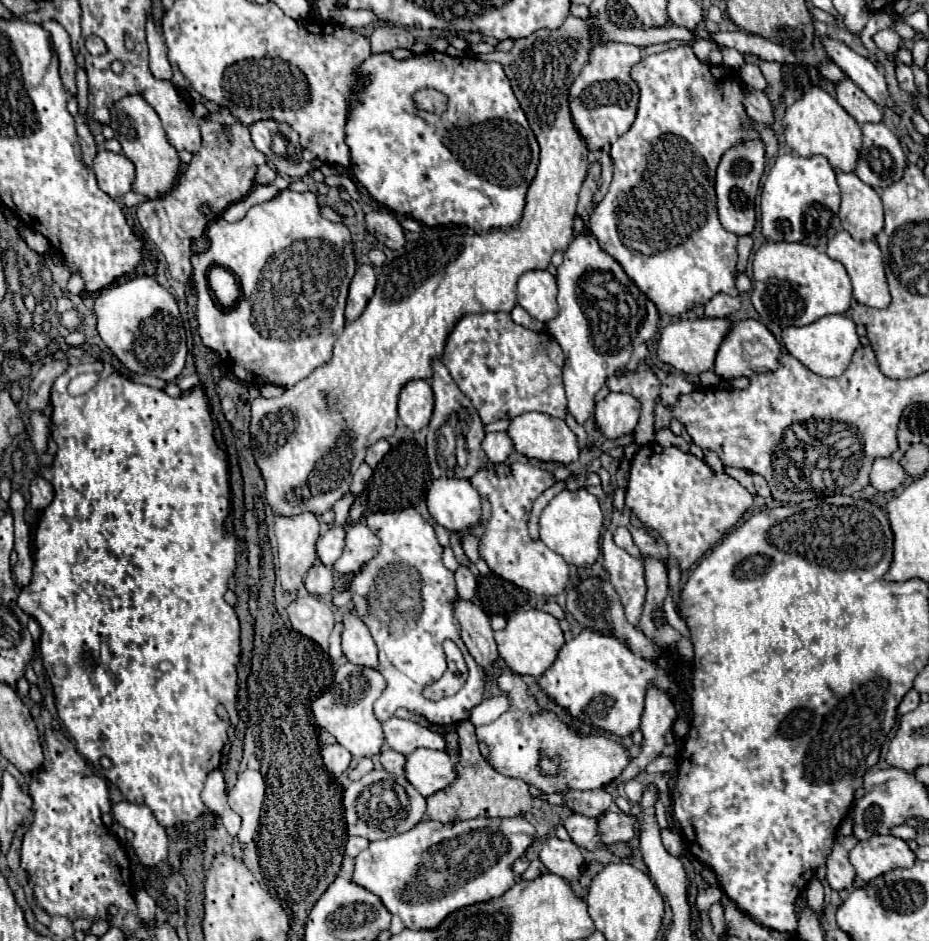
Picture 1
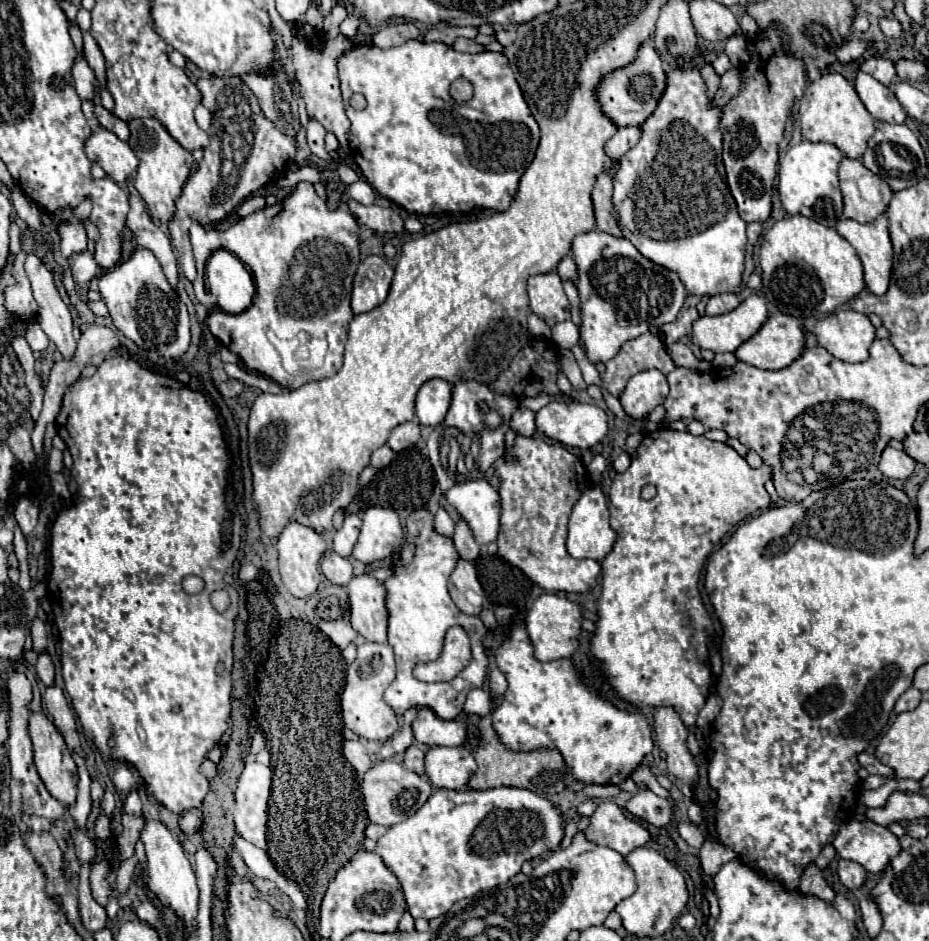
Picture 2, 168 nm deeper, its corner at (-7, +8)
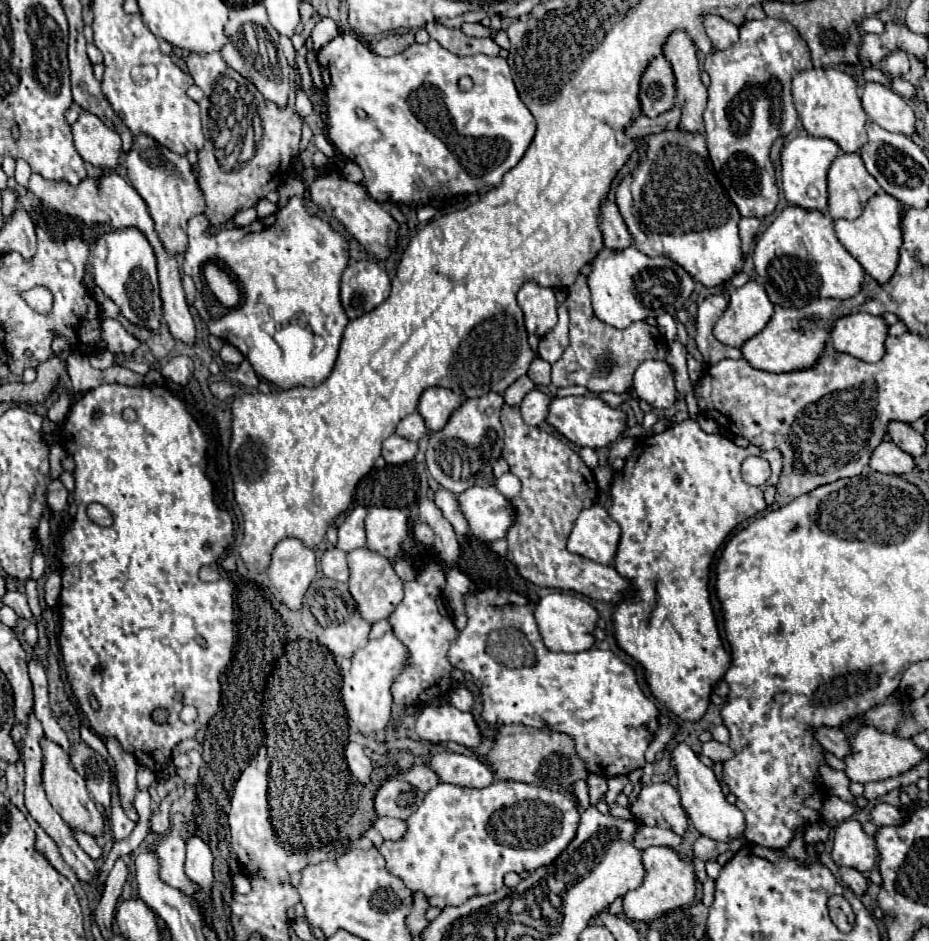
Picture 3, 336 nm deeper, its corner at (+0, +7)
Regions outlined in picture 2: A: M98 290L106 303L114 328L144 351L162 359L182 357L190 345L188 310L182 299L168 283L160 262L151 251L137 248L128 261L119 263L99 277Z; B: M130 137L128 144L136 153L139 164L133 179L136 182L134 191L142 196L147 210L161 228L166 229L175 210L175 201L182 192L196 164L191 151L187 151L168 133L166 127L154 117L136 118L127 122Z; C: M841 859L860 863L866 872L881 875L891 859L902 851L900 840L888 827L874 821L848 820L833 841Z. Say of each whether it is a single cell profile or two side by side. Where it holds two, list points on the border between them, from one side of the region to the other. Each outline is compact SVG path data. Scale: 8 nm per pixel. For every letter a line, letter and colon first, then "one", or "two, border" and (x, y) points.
A: one
B: one
C: one

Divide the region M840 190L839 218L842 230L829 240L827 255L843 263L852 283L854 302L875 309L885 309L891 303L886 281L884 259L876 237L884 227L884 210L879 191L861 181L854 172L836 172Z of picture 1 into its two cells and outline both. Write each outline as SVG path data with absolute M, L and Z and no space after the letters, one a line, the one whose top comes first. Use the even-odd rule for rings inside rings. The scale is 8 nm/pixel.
M836 172L836 180L840 190L838 215L842 230L848 231L853 239L858 241L876 239L884 227L884 210L879 191L861 181L854 172Z
M840 230L829 240L825 247L827 255L843 263L852 283L854 302L875 309L885 309L891 303L891 294L886 281L884 259L876 239L858 241L848 231Z

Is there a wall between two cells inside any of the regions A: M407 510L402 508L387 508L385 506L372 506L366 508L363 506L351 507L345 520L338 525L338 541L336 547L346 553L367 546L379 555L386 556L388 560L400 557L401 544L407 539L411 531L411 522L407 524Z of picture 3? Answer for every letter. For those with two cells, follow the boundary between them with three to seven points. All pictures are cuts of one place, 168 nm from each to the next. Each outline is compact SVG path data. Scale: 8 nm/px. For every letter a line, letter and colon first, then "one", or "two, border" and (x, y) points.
A: two, border (369, 508), (363, 521), (366, 545)

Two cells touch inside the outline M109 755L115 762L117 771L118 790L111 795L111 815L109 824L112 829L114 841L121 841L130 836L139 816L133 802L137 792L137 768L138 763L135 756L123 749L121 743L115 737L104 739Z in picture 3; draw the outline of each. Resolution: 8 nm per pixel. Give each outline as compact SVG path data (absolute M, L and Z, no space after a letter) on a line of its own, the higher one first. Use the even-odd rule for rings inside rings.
M107 737L104 739L105 746L109 751L109 755L115 762L117 771L117 781L119 782L118 791L120 792L120 799L122 800L122 808L126 816L135 823L139 821L139 816L133 802L137 792L137 768L138 763L135 756L123 749L121 743L115 737Z
M115 790L111 795L111 815L109 818L109 824L112 829L112 836L114 841L121 841L130 836L133 832L133 829L136 826L136 823L126 816L124 809L122 808L122 800L120 799L120 792Z

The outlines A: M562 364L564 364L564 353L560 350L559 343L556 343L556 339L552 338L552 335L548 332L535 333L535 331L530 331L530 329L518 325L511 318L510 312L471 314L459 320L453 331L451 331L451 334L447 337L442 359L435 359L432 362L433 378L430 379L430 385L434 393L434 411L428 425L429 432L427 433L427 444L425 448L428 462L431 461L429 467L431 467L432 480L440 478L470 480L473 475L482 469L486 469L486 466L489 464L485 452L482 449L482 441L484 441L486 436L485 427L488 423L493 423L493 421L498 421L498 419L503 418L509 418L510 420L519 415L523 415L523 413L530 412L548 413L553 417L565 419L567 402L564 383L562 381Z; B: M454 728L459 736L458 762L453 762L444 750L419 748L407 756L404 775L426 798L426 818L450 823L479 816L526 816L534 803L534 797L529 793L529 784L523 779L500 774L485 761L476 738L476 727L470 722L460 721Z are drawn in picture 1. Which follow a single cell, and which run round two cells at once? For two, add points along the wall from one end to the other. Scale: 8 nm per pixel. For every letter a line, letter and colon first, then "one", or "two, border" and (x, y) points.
A: two, border (439, 360), (462, 392), (486, 425)
B: two, border (456, 762), (457, 776), (454, 780), (448, 786), (437, 790), (426, 798)

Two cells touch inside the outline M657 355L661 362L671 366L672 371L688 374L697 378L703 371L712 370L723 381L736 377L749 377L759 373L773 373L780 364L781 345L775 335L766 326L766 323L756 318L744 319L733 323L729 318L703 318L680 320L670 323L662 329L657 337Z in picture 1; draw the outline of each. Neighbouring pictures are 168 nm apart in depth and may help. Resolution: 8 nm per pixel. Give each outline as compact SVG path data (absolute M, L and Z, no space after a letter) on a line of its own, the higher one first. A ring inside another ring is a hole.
M680 317L680 320L668 324L659 333L656 348L658 358L661 362L670 365L672 371L697 378L701 372L713 370L717 352L733 325L734 323L729 318L688 319Z
M756 318L744 319L732 326L727 337L721 344L715 358L714 371L723 381L736 377L749 377L759 373L773 373L780 364L781 345L766 323Z

